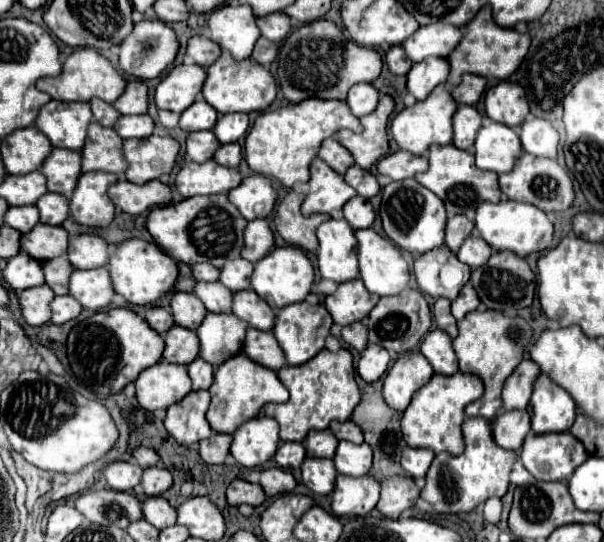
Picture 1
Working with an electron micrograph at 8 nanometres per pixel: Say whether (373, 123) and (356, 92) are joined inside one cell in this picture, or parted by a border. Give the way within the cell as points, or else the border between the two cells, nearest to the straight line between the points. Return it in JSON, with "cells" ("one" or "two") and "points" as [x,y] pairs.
{"cells":"two","points":[[360,119],[363,116],[367,116],[367,114],[372,114],[377,109],[381,94]]}

